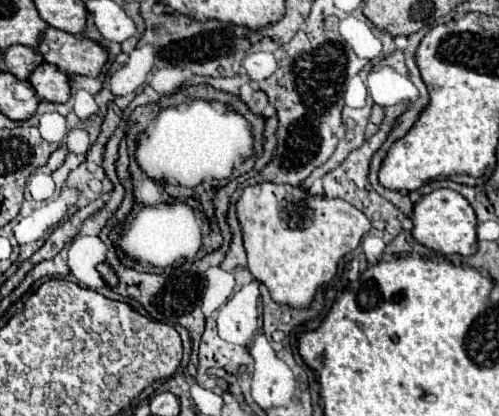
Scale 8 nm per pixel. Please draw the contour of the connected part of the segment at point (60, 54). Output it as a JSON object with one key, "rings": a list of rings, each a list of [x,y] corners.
{"rings":[[[49,27],[43,33],[37,51],[47,63],[57,65],[61,71],[87,77],[99,77],[109,59],[107,47],[95,43],[93,39],[71,35],[55,27]]]}

